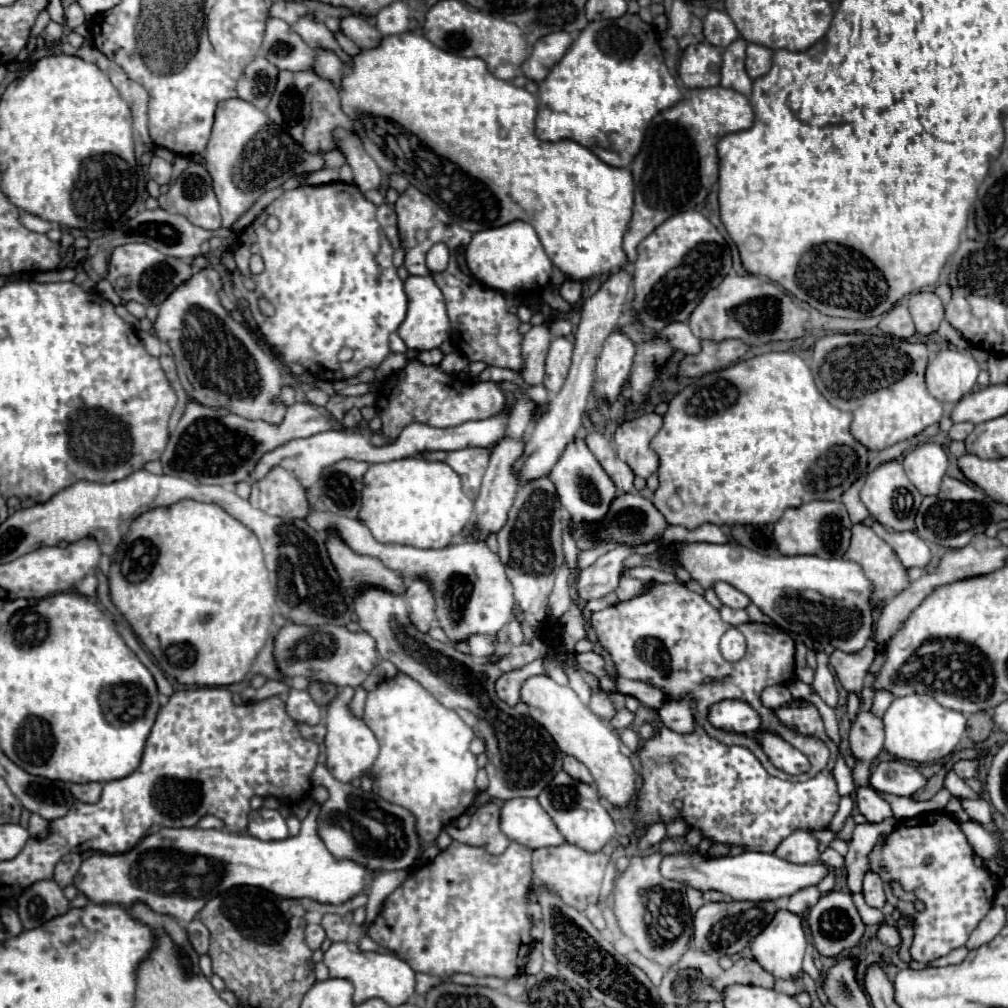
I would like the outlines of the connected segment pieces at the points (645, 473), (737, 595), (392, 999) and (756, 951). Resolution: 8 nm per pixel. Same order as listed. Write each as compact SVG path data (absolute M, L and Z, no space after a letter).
M643 414L631 422L623 422L615 430L617 454L635 476L649 478L657 472L659 458L649 448L649 442L657 430L661 430L661 416L657 414Z
M717 582L715 592L717 592L721 604L725 604L729 608L747 608L751 602L743 592L739 592L737 588L733 588L731 584L725 584L725 582Z
M335 942L323 956L325 966L329 968L329 978L343 978L355 986L353 1004L361 1004L369 998L381 998L389 1006L405 1004L415 992L415 972L411 966L397 956L387 956L379 952L361 952L351 942Z
M779 910L773 922L751 942L751 954L761 964L761 968L773 978L795 980L801 972L805 954L805 934L801 928L801 918L797 914L789 914L787 910Z

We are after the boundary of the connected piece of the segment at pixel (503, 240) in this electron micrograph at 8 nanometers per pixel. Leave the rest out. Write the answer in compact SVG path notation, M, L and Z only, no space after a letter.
M515 220L509 222L505 226L499 228L487 228L481 230L477 234L473 234L467 252L467 266L471 270L471 274L485 284L487 288L505 292L505 294L513 294L519 290L535 290L535 288L543 288L547 286L549 278L551 278L551 260L545 254L537 232L533 230L531 224Z

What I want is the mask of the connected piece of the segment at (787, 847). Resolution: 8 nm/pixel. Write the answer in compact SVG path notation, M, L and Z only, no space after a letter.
M797 830L791 836L787 836L777 848L775 848L775 856L793 862L793 864L811 864L819 858L817 852L817 840L805 832L805 830Z

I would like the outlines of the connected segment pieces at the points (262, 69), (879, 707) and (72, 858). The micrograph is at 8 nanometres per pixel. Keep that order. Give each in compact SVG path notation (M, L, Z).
M257 56L245 68L243 76L239 78L237 96L251 102L259 110L265 110L273 96L273 90L277 84L277 74L279 74L277 66L273 66L267 58Z
M879 690L879 692L875 692L875 696L873 696L873 704L871 704L871 712L875 714L875 716L883 716L885 714L885 710L889 708L889 704L893 702L893 694L889 694L887 690Z
M67 854L65 858L61 858L61 862L55 866L55 882L65 888L69 884L73 884L73 878L81 866L81 856L79 854Z

